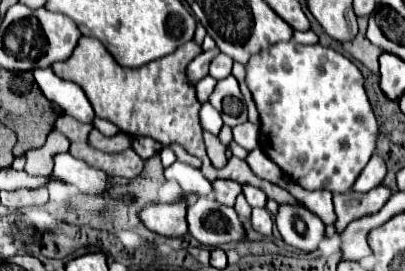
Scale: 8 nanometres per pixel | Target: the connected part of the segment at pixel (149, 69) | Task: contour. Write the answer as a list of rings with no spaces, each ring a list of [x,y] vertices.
[[[82,36],[78,40],[72,56],[64,62],[52,64],[52,70],[56,76],[78,84],[84,90],[86,98],[90,100],[96,116],[116,124],[124,134],[144,134],[144,136],[154,138],[162,146],[180,144],[188,154],[200,158],[202,174],[210,182],[214,182],[218,178],[226,178],[226,180],[234,180],[238,184],[256,186],[268,198],[274,198],[276,202],[294,202],[294,198],[286,190],[256,178],[250,172],[248,164],[240,158],[232,156],[230,164],[226,164],[220,170],[216,170],[210,164],[206,150],[204,150],[203,129],[198,120],[200,104],[196,100],[194,88],[186,84],[186,74],[184,74],[188,62],[192,62],[192,58],[198,56],[200,52],[202,52],[200,46],[196,46],[194,42],[186,42],[184,46],[180,46],[180,50],[172,52],[170,56],[164,56],[156,62],[150,62],[150,64],[144,64],[144,66],[132,70],[132,68],[118,66],[114,62],[114,58],[108,54],[108,50],[104,50],[104,44],[100,44],[100,40]]]

